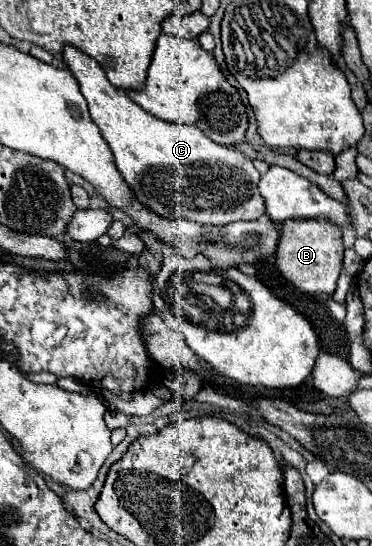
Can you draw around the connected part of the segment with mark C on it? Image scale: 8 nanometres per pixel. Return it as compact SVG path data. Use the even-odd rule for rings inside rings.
M65 46L63 60L67 68L71 70L71 74L77 78L81 92L87 98L91 118L99 126L103 138L109 142L121 176L125 178L125 182L131 186L131 190L141 198L141 202L149 210L165 218L187 218L199 224L217 224L217 226L237 222L237 220L255 220L265 214L265 204L257 188L261 174L255 170L253 162L245 154L241 154L235 148L215 144L197 126L165 122L165 120L151 116L141 106L137 106L127 96L125 90L115 88L107 80L101 66L93 58L79 52L77 48Z

